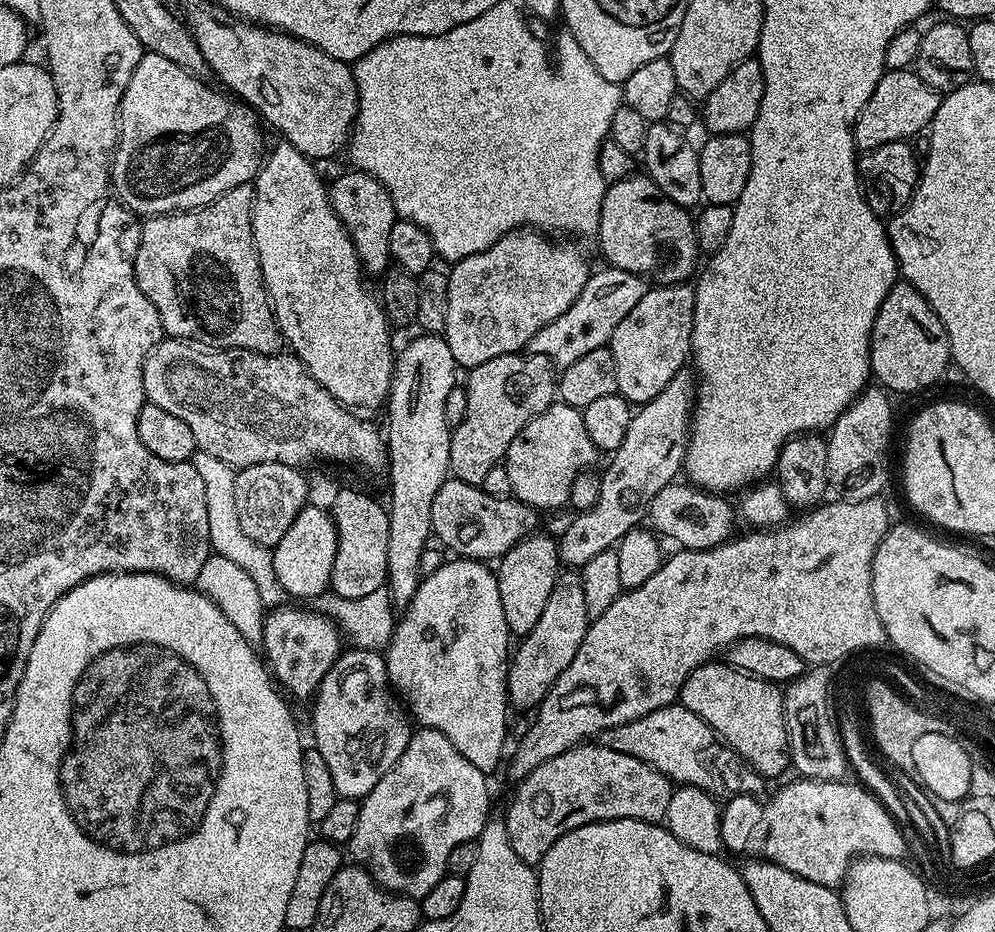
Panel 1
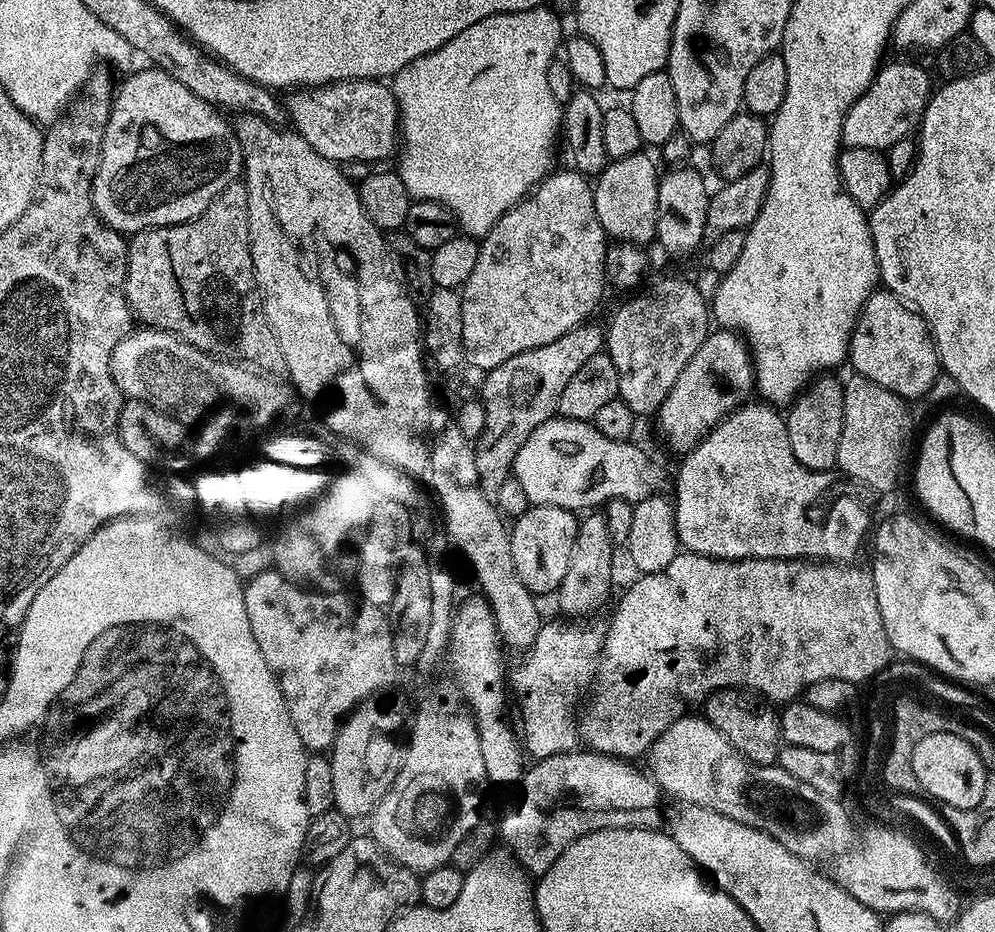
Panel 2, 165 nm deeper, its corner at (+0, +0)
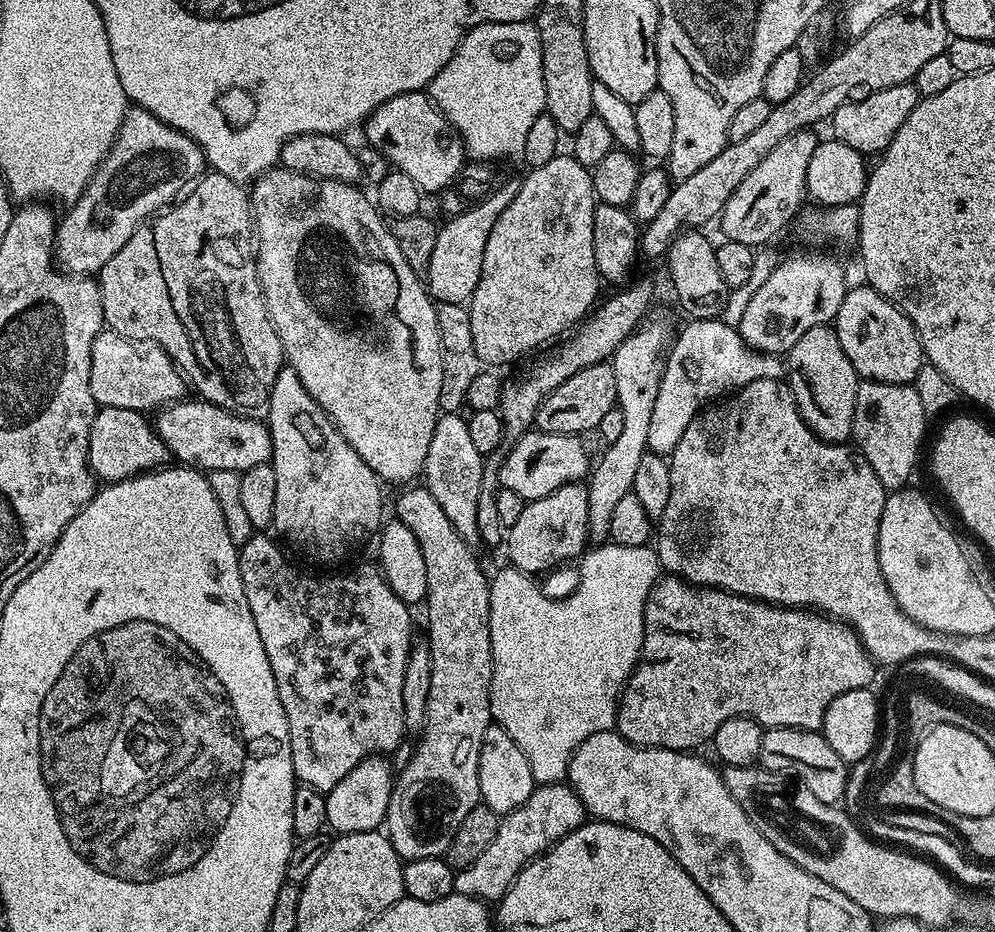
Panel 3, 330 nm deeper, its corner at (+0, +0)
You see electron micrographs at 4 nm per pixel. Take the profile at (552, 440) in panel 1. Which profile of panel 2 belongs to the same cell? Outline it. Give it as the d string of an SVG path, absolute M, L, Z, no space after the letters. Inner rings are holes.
M553 418L542 422L522 442L516 457L512 462L511 475L522 486L522 494L526 494L529 505L532 506L558 506L569 510L592 510L595 504L603 505L605 502L635 502L653 495L651 476L656 468L648 461L648 456L628 440L615 440L606 438L596 428L595 423L586 420L565 420Z

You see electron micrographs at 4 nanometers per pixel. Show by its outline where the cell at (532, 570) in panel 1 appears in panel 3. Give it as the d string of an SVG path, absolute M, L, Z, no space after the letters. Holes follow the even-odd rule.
M580 482L567 484L542 498L527 501L518 522L514 522L514 526L506 532L506 549L512 559L509 560L511 567L520 572L537 574L583 556L590 544L589 510L588 490Z

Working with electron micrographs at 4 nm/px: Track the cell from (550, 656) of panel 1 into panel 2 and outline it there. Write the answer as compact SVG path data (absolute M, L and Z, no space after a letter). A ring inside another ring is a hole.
M596 514L585 515L588 517L586 517L585 520L583 517L583 519L581 519L579 523L577 523L576 537L574 538L574 542L570 546L569 561L566 562L566 572L562 574L562 580L559 584L559 587L556 589L554 593L554 599L556 599L557 606L560 607L561 610L564 611L566 615L568 615L568 616L565 616L568 618L584 618L580 616L586 615L587 612L594 611L595 608L602 607L603 604L606 603L608 600L608 591L610 591L612 588L612 544L614 545L614 534L613 534L613 531L610 529L610 525L607 519L605 519L603 515L600 515L600 516L592 516L592 515L596 515Z

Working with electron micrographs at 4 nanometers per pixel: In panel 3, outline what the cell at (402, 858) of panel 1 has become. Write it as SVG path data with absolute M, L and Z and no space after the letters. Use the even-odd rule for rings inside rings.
M408 486L403 489L404 492L396 500L396 512L398 515L399 523L406 525L410 531L412 531L412 537L416 539L416 547L420 554L420 559L423 560L424 565L426 566L426 586L428 587L428 594L426 597L426 605L428 604L428 633L426 633L426 639L430 650L432 651L432 673L430 674L430 703L426 705L426 722L424 723L424 731L419 733L418 740L420 740L420 745L416 748L416 753L412 756L412 761L405 766L404 769L399 769L398 775L395 777L394 783L392 785L392 797L390 798L390 806L388 807L388 819L386 821L386 835L388 841L394 846L394 850L399 854L401 861L407 862L409 860L417 860L418 858L430 858L431 856L443 857L448 851L450 842L454 838L454 834L458 834L458 826L462 826L462 818L466 818L466 814L470 814L470 810L474 810L476 804L481 803L480 798L480 787L478 786L478 766L480 765L480 751L482 750L482 738L486 734L488 725L493 723L492 711L490 710L490 686L492 685L492 647L490 646L490 594L488 593L488 585L490 583L489 577L486 575L484 577L484 572L480 569L480 564L476 561L476 556L473 549L468 545L467 542L462 538L462 534L458 534L458 530L454 530L454 522L450 522L450 518L446 518L446 510L442 510L442 506L438 506L438 502L434 498L434 494L430 494L428 489L423 486L417 486L417 488L412 488L416 486Z

